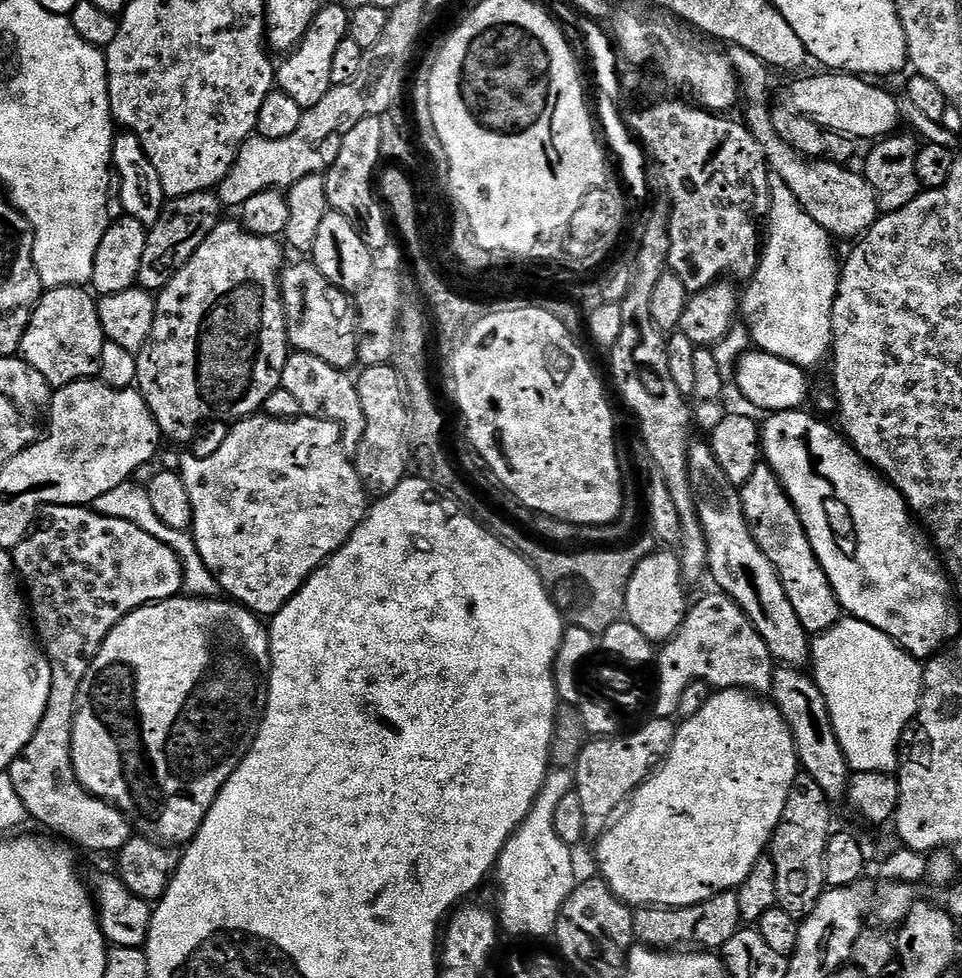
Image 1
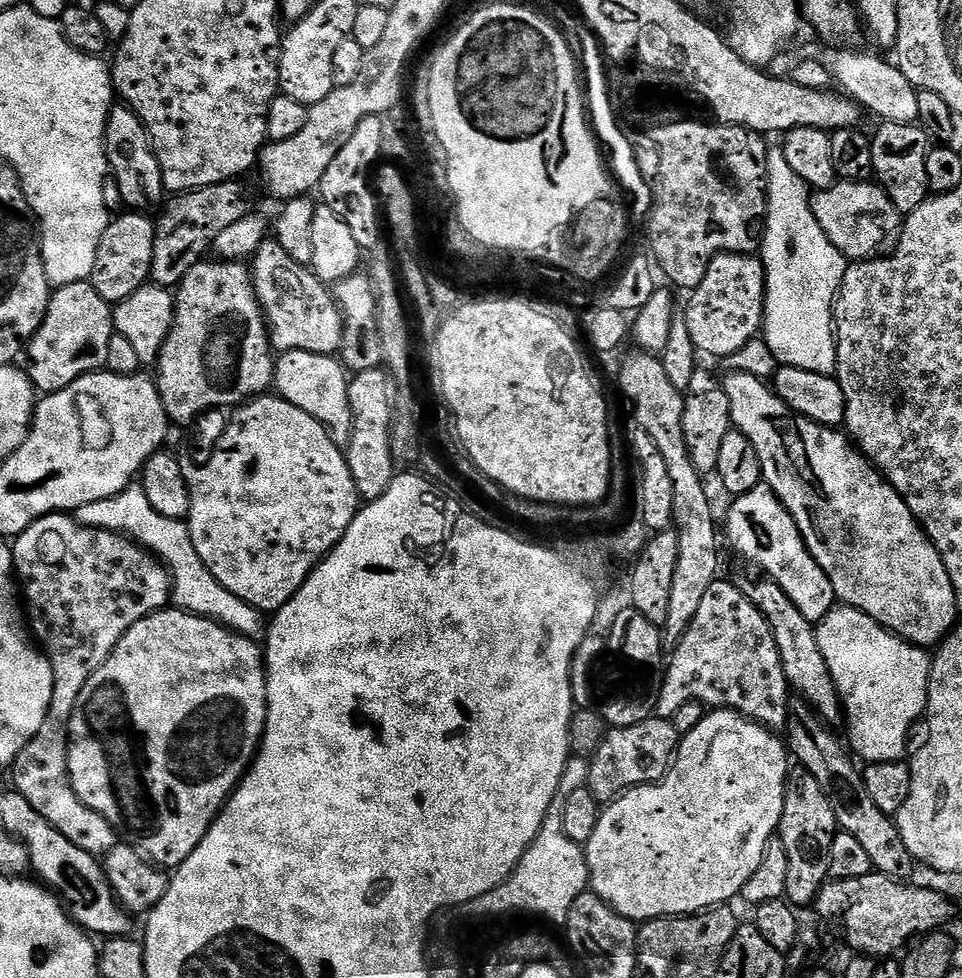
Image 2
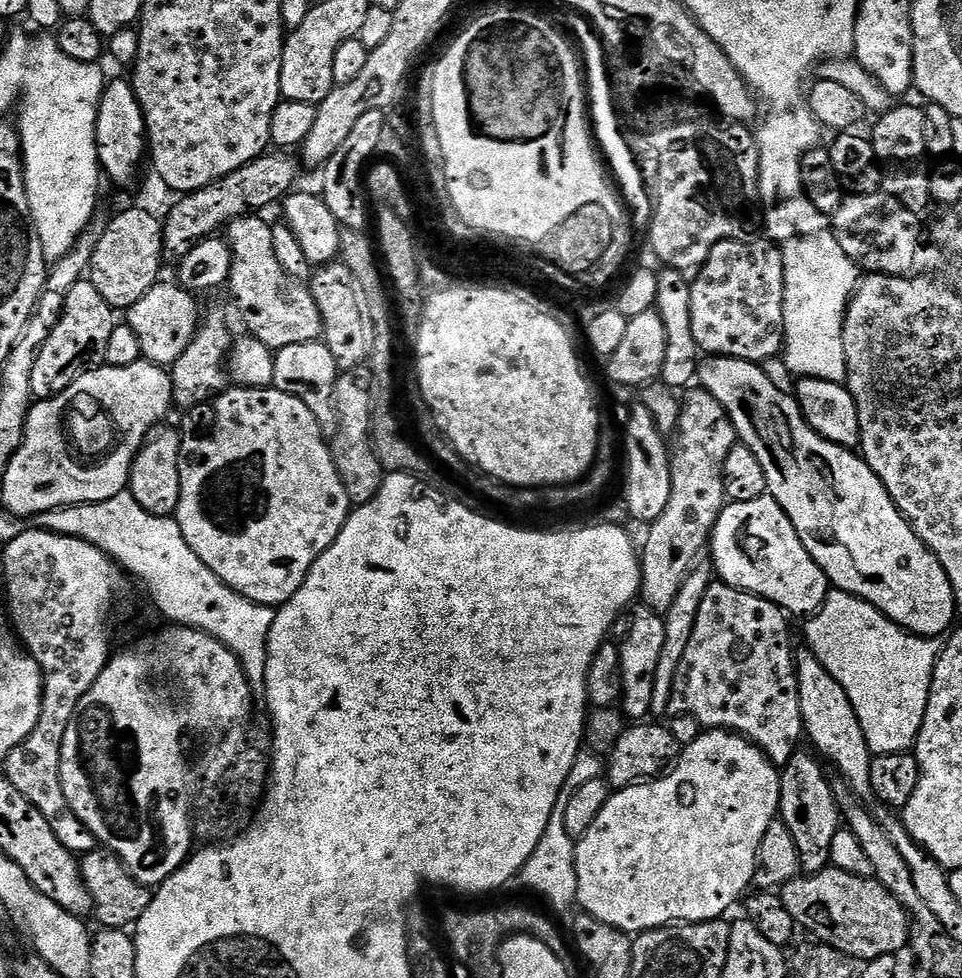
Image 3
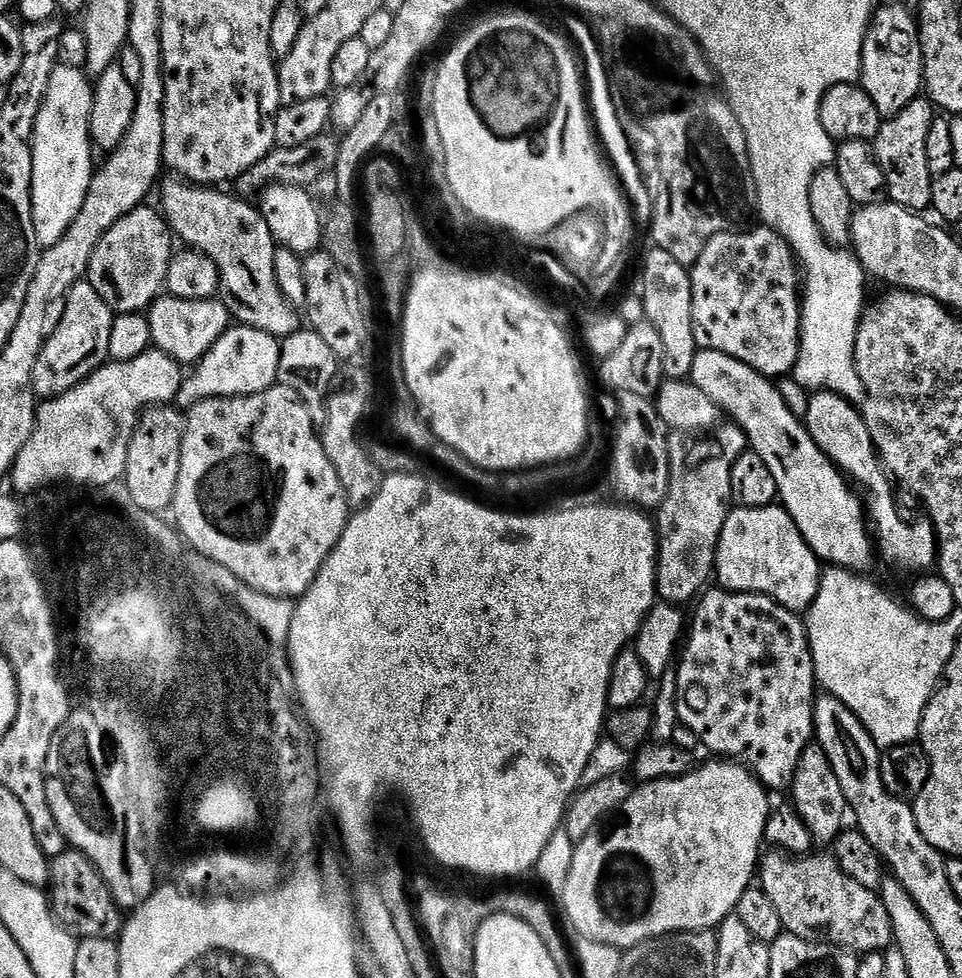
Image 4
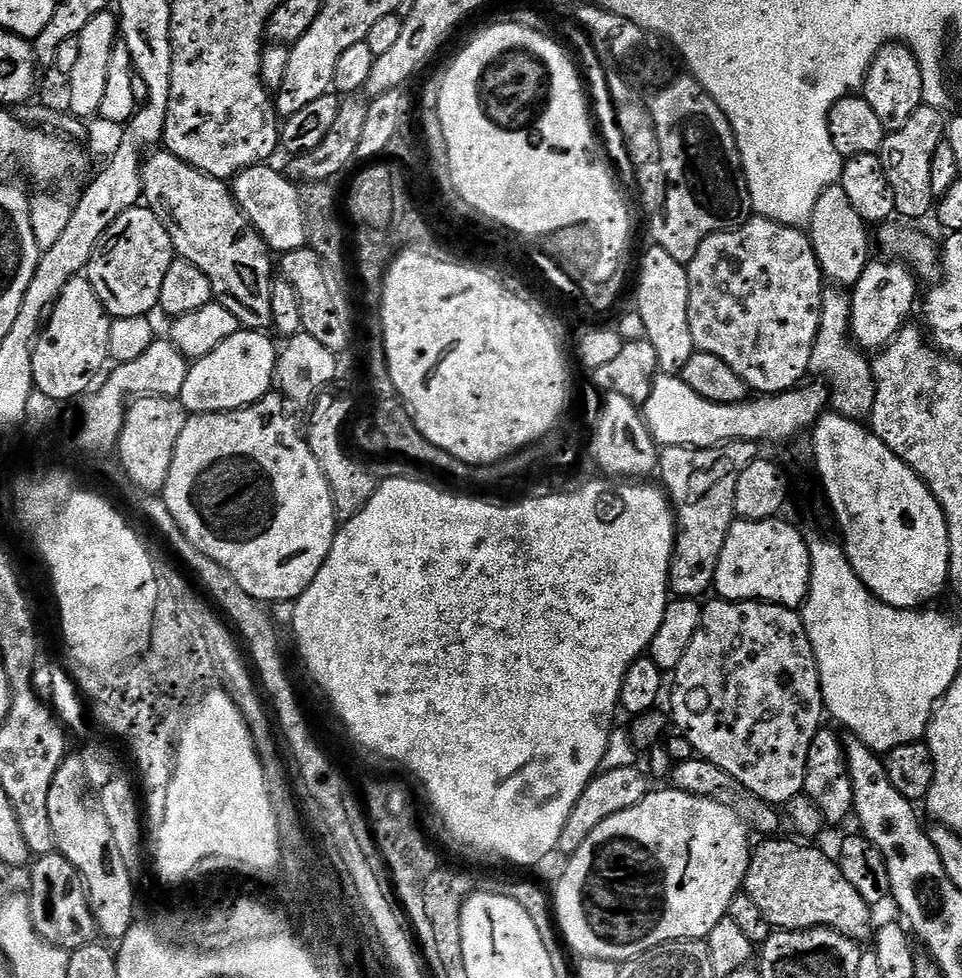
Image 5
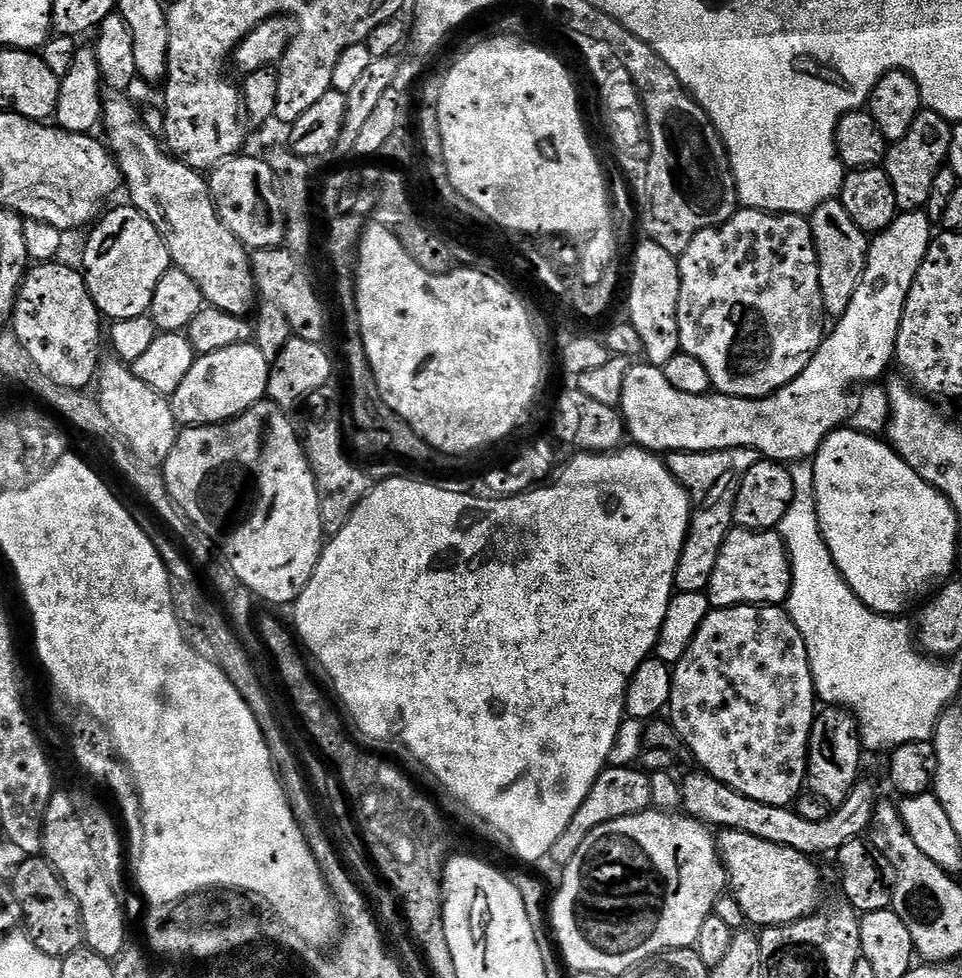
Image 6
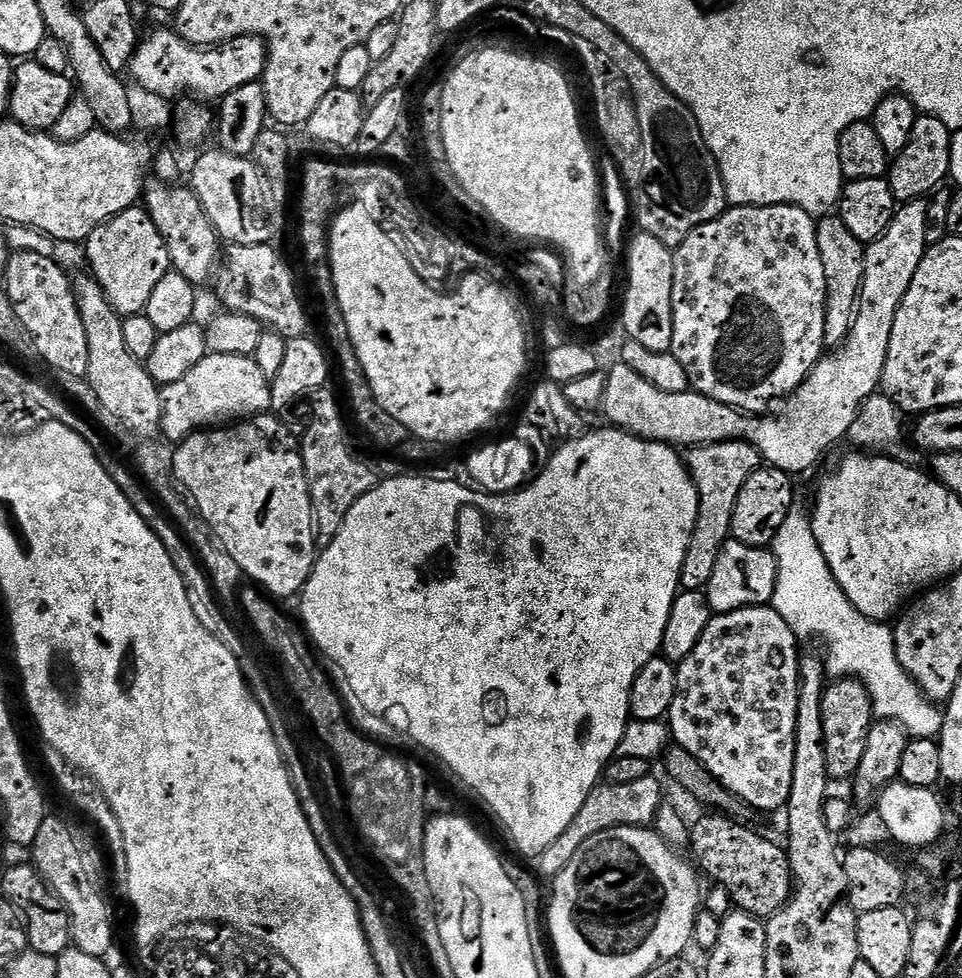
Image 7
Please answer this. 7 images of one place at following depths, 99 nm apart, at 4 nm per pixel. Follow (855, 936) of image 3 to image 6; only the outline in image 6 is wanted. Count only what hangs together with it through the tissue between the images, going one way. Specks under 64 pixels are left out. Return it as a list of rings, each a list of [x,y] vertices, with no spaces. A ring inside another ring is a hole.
[[[733,828],[721,831],[718,836],[720,858],[728,873],[730,895],[742,906],[742,914],[749,925],[757,929],[777,928],[814,916],[821,911],[824,900],[824,880],[816,869],[817,861],[790,846],[762,842],[754,834]]]

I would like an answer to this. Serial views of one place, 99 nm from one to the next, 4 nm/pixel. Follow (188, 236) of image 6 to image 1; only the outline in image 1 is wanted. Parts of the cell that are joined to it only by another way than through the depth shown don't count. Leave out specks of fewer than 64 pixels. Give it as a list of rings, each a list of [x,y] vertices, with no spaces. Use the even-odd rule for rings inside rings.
[[[291,264],[280,273],[280,295],[284,298],[289,345],[297,352],[314,354],[314,358],[322,358],[322,362],[330,362],[335,368],[352,370],[357,367],[360,337],[357,321],[350,315],[349,297],[347,300],[344,297],[347,295],[331,284],[315,264]]]

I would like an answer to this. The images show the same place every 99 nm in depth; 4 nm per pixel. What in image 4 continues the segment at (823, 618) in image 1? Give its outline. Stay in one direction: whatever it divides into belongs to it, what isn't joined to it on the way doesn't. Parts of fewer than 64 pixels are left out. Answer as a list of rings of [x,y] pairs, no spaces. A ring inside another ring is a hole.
[[[782,506],[733,507],[722,526],[716,551],[715,579],[729,592],[751,592],[777,600],[783,608],[807,613],[820,589],[822,562],[802,538],[794,518]]]

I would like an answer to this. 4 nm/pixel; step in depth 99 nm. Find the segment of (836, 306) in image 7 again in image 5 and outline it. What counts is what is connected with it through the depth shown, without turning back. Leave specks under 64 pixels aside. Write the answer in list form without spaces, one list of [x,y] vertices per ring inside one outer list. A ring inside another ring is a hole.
[[[840,183],[831,184],[822,194],[818,194],[818,202],[814,202],[812,218],[806,225],[806,231],[812,245],[814,254],[818,258],[820,273],[825,281],[834,283],[841,289],[851,289],[862,278],[864,268],[870,262],[868,256],[869,225],[854,210],[846,190],[842,190]]]

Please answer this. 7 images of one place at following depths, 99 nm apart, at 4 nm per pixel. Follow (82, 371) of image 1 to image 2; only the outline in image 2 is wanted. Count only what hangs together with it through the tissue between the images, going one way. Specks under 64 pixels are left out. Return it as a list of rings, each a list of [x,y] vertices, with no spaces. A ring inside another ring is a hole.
[[[88,280],[59,285],[51,293],[48,309],[44,312],[44,320],[26,345],[26,357],[28,356],[26,371],[37,393],[47,394],[62,390],[88,372],[101,371],[107,365],[110,338],[114,334],[112,310],[113,305],[106,303],[102,294],[98,294],[98,290],[94,290],[94,286]]]

